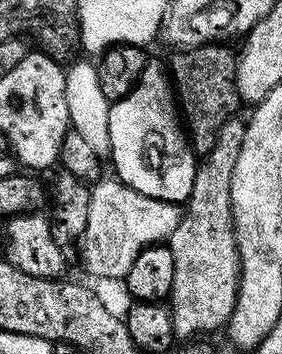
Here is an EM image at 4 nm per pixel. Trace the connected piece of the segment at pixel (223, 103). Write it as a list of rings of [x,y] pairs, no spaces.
[[[224,42],[215,44],[203,44],[197,48],[186,48],[173,51],[172,64],[170,63],[170,79],[174,89],[174,95],[178,101],[178,111],[182,117],[182,123],[186,129],[186,135],[197,157],[204,157],[207,152],[214,150],[214,142],[218,142],[218,130],[227,120],[233,119],[236,112],[242,108],[242,101],[236,89],[236,62],[237,53],[231,52],[229,45]]]

